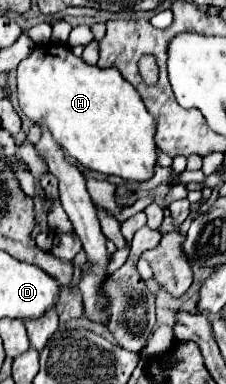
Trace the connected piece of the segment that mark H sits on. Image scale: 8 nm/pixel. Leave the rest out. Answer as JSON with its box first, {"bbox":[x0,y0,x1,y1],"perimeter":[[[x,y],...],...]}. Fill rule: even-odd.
{"bbox":[17,45,157,181],"perimeter":[[[36,45],[33,53],[25,57],[17,67],[17,93],[21,111],[33,123],[45,125],[51,131],[53,139],[83,167],[135,181],[145,181],[153,175],[153,167],[157,161],[153,141],[155,121],[147,113],[141,95],[135,91],[131,83],[123,79],[119,69],[101,69],[97,65],[89,65],[83,61],[83,57],[75,57],[67,45]]]}

